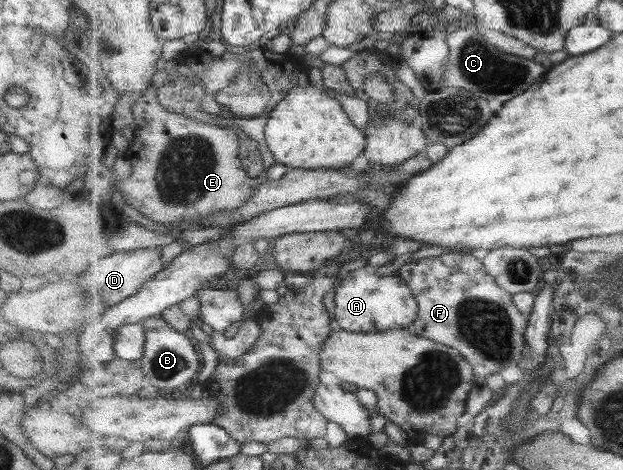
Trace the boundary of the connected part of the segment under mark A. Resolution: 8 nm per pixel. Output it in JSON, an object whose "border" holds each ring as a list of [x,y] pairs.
{"border":[[[376,266],[354,270],[344,279],[335,291],[335,306],[334,318],[339,327],[356,333],[410,328],[419,314],[417,297],[398,271],[392,276],[380,276]]]}

